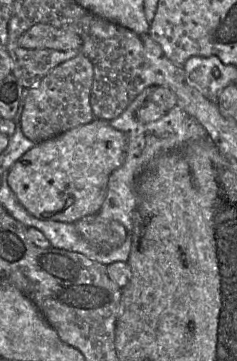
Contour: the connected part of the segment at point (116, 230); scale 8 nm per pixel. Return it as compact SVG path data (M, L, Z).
M98 214L85 216L74 224L80 235L100 252L115 249L126 238L126 230L120 222L102 219Z

